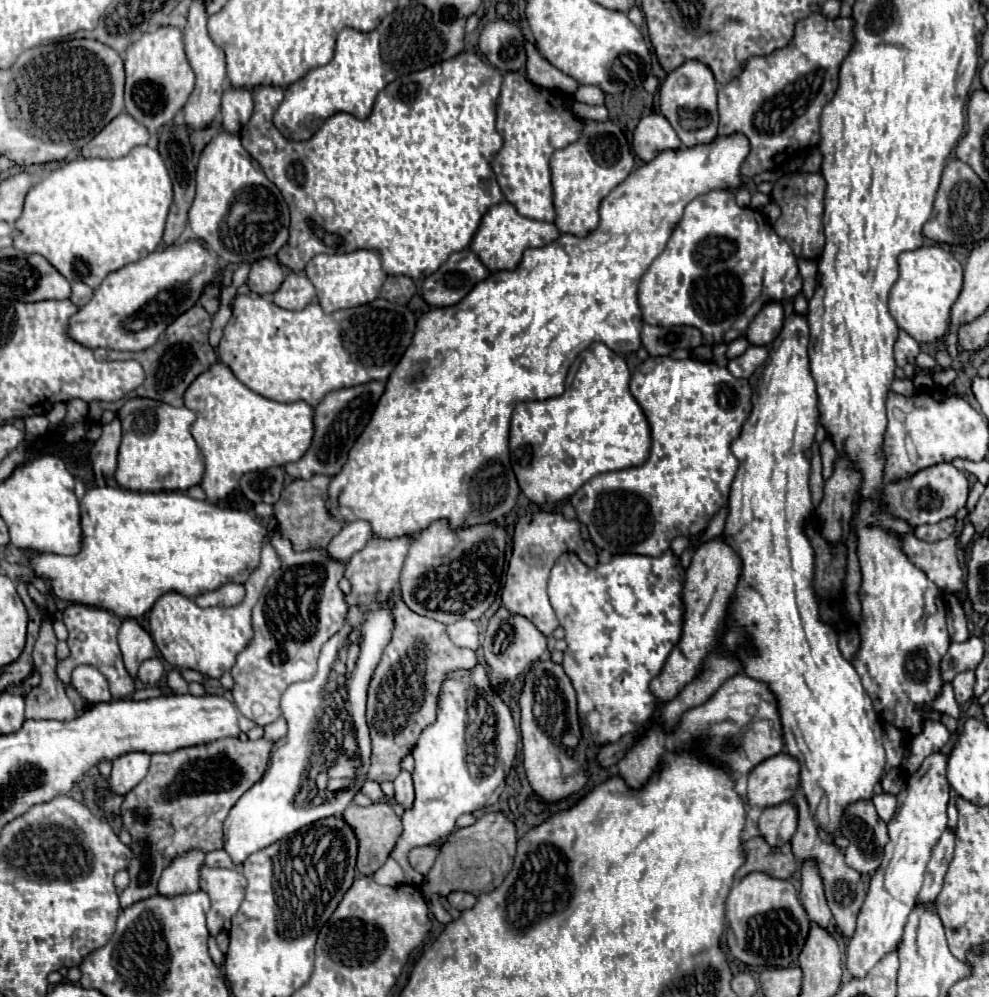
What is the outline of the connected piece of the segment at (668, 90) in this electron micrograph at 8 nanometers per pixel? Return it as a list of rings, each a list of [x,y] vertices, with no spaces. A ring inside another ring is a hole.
[[[688,60],[666,76],[664,84],[660,86],[660,112],[668,118],[684,146],[710,142],[716,136],[718,128],[716,94],[718,84],[714,80],[712,70],[698,60]]]

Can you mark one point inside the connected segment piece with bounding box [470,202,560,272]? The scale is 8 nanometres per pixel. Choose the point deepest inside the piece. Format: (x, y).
(503, 235)

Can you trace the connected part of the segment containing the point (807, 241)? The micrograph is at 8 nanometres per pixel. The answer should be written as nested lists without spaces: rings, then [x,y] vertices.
[[[794,174],[784,176],[774,184],[774,190],[770,194],[772,202],[776,202],[782,208],[782,216],[776,220],[774,230],[784,238],[796,258],[800,260],[818,260],[824,248],[824,226],[822,226],[822,212],[824,212],[824,190],[826,182],[820,174]]]

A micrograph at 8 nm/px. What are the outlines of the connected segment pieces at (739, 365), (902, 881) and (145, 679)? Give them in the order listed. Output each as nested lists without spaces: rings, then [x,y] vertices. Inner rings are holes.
[[[750,346],[740,358],[734,358],[728,362],[728,370],[736,376],[736,378],[750,378],[754,374],[754,370],[764,364],[764,360],[768,358],[768,348],[766,346]]]
[[[936,752],[928,756],[916,774],[908,778],[898,794],[898,810],[888,822],[890,842],[884,848],[884,858],[876,874],[870,878],[870,890],[858,914],[856,932],[846,950],[846,966],[854,978],[864,978],[868,970],[884,958],[902,940],[908,914],[914,908],[916,894],[922,888],[924,870],[932,848],[946,830],[946,806],[950,798],[950,784],[946,780],[948,754]]]
[[[158,657],[150,658],[146,662],[140,664],[140,670],[138,670],[138,680],[144,684],[144,686],[156,686],[158,680],[164,675],[163,664]]]

